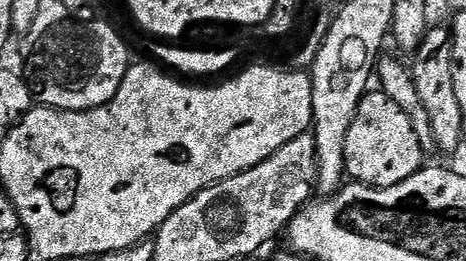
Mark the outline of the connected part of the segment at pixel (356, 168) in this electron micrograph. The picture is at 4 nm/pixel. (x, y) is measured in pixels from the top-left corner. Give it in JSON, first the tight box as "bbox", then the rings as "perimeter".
{"bbox":[345,89,427,187],"perimeter":[[[379,89],[366,94],[347,133],[345,169],[348,178],[367,187],[399,185],[420,171],[426,159],[427,153],[415,137],[411,117],[407,117],[407,113],[403,113],[403,109],[399,109],[399,105]]]}

